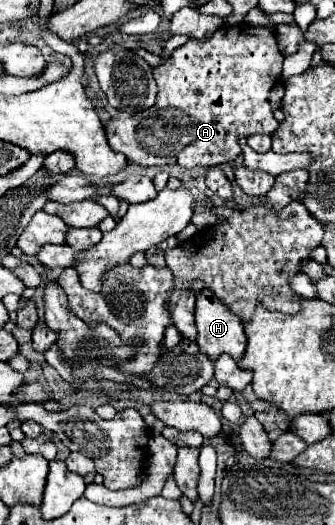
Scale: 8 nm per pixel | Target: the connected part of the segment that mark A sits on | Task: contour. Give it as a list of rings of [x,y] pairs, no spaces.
[[[222,26],[208,40],[190,38],[182,48],[158,68],[154,68],[154,80],[158,84],[156,104],[142,112],[118,112],[106,124],[106,138],[112,150],[122,152],[128,162],[140,166],[162,166],[180,164],[184,168],[194,166],[218,166],[228,160],[236,160],[242,152],[238,146],[240,136],[250,134],[272,134],[278,128],[274,112],[268,102],[268,94],[282,72],[282,52],[276,44],[272,28],[262,26]]]

